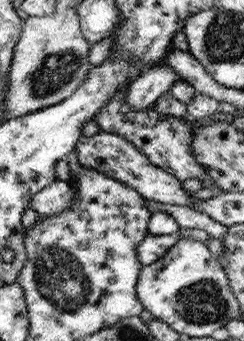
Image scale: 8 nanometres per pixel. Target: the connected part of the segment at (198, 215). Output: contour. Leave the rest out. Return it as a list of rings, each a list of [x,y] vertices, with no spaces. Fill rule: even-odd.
[[[154,200],[147,201],[150,211],[163,211],[163,213],[173,217],[177,224],[183,228],[194,228],[208,232],[211,240],[220,240],[224,227],[219,222],[213,220],[207,214],[200,211],[189,210],[187,206],[173,206],[173,204],[161,204]]]

